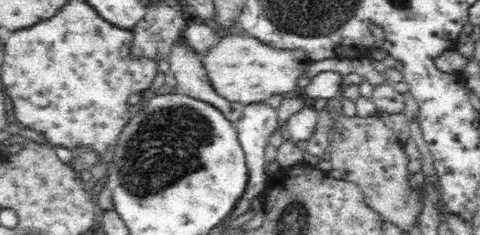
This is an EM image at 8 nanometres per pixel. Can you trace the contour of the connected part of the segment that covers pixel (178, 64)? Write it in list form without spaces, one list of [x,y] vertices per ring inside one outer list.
[[[183,34],[172,44],[166,60],[169,64],[169,73],[176,78],[178,92],[214,105],[221,109],[221,112],[232,122],[242,117],[245,104],[230,102],[216,94],[207,82],[206,71],[202,68],[201,55],[189,45]]]

